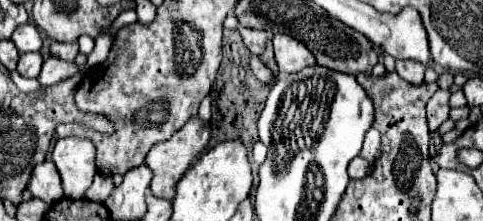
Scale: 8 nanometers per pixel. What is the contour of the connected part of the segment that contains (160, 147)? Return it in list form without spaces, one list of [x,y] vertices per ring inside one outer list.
[[[194,116],[178,132],[174,132],[172,138],[168,138],[166,142],[158,142],[158,144],[152,146],[152,150],[146,156],[146,166],[154,172],[150,190],[152,190],[152,194],[156,198],[164,198],[164,200],[170,200],[170,202],[174,200],[174,196],[176,196],[176,182],[188,170],[188,166],[192,164],[192,160],[206,150],[208,142],[210,142],[210,132],[212,132],[210,122],[204,122],[198,116]]]

